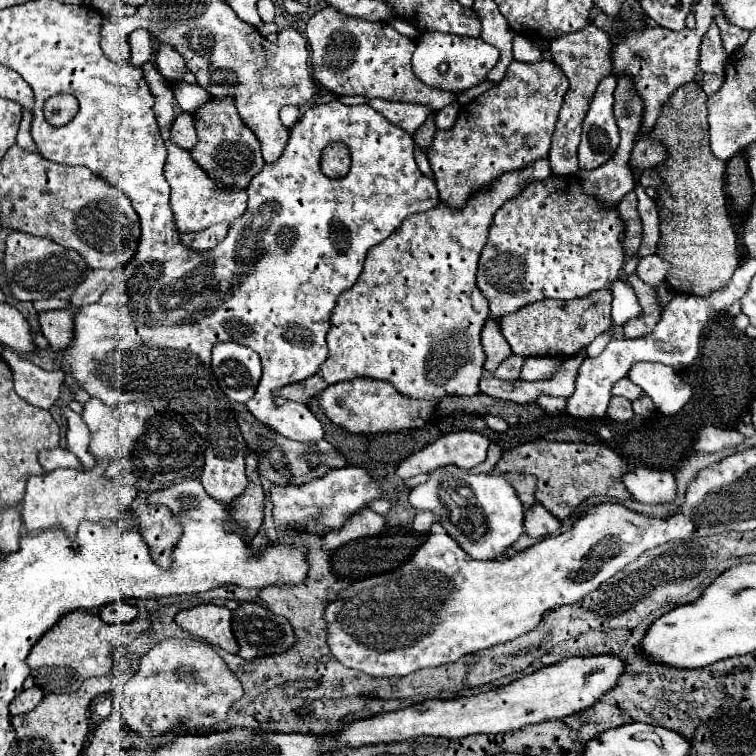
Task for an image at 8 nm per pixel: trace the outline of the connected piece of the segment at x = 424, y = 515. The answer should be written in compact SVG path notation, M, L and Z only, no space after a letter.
M420 511L414 517L412 529L419 533L426 533L430 529L432 523L437 522L438 517L434 517L430 511Z

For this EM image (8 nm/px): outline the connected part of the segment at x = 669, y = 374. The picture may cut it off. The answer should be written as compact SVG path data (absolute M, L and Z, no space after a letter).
M634 363L628 371L628 379L642 387L662 413L678 413L692 397L692 387L684 383L674 369L662 363Z

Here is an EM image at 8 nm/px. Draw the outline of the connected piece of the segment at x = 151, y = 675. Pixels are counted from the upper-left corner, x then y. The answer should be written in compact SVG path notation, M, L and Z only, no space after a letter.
M164 639L140 657L138 671L122 689L120 713L128 727L144 739L164 735L178 723L196 719L222 721L244 691L218 653L198 639Z

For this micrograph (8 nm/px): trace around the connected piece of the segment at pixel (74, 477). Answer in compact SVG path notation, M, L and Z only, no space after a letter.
M98 459L96 465L90 471L84 469L54 469L50 473L30 477L26 495L22 499L22 521L26 531L42 531L42 529L52 529L60 527L74 537L78 523L82 519L86 521L102 521L102 519L112 519L112 521L122 521L126 511L130 509L132 501L138 495L136 487L130 485L118 485L112 479L104 475L108 467L108 461Z

